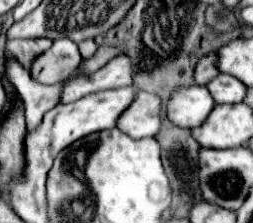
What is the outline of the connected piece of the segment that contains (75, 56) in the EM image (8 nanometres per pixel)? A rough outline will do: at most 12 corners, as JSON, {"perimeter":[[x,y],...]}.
{"perimeter":[[70,38],[54,40],[34,60],[40,84],[68,80],[82,56]]}

